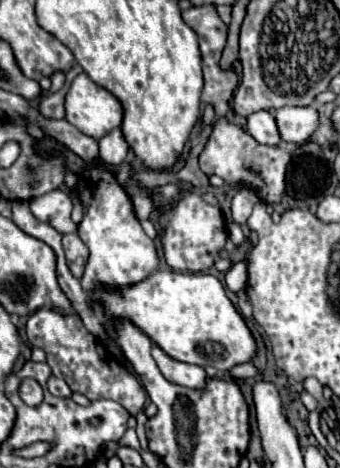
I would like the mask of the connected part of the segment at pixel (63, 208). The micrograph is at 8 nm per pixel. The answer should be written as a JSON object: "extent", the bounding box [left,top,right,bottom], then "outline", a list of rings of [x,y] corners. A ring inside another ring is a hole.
{"extent":[30,191,76,234],"outline":[[[50,191],[42,197],[30,199],[30,211],[38,221],[50,223],[58,233],[67,234],[76,231],[76,225],[70,219],[72,213],[72,199],[68,193]]]}

